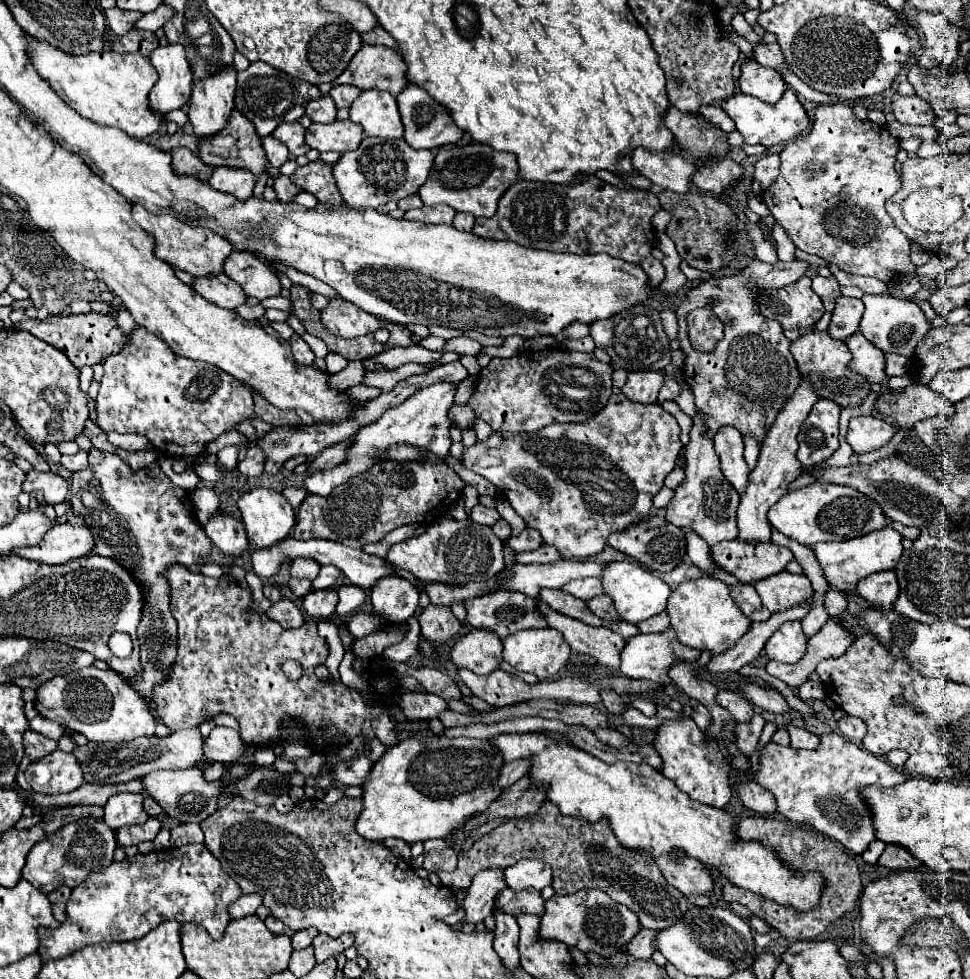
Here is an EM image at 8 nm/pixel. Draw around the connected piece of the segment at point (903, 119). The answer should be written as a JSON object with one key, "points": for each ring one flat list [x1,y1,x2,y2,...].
{"points":[[895,95,893,97,893,115,897,117,899,123,905,123,905,125,933,125,937,119,929,103,917,95,913,97]]}

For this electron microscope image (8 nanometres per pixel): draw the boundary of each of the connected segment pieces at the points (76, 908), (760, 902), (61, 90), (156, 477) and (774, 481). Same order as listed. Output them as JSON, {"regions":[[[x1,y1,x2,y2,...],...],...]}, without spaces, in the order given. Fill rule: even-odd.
{"regions":[[[191,843,183,847,169,847,161,851,151,851,149,855,137,853,135,857,127,857,123,861,113,861,105,871,95,871,85,879,85,883,73,887,71,897,65,907,65,921,51,929,39,927,39,955,45,961,67,957,87,945,95,945,101,941,133,941,147,935,161,921,177,919,179,923,199,923,209,931,213,939,221,939,225,925,229,923,227,905,241,897,241,887,221,869,219,861,203,843]],[[745,817,739,823,737,835,743,839,759,839,765,845,773,847,787,863,789,867,795,867,799,871,821,871,823,877,827,879,827,889,823,891,821,903,805,913,795,913,793,907,785,907,773,901,767,901,751,891,741,891,727,883,725,879,719,879,723,885,723,897,727,903,741,903,747,909,751,909,753,915,765,919,773,929,777,929,785,939,793,941,805,941,805,939,815,939,819,933,825,931,825,927,841,917,845,911,851,911,855,907,855,901,861,891,861,873,855,863,855,859,841,847,841,843,829,839,827,835,821,835,819,831,805,829,801,825,789,823,787,819,771,819,771,817]],[[31,39,27,55,35,71,53,87,53,91,81,117,97,125,117,127,133,139,143,139,160,128,161,115,149,109,148,94,157,82,158,75,149,59,143,55,117,55,115,51,69,55,59,47,45,41]],[[91,449,89,451,89,467,83,471,73,473,71,479,71,511,73,515,81,517,83,523,93,531,93,539,97,539,97,555,115,559,121,563,135,583,143,591,143,613,141,623,137,627,137,639,139,639,139,659,141,659,141,675,129,683,139,697,149,695,165,675,169,675,169,667,173,665,173,659,177,657,177,621,171,613,171,595,169,595,169,579,165,577,165,571,173,563,193,567,199,565,203,559,211,555,213,543,205,535,203,525,193,515,193,503,185,489,175,487,169,477,161,471,159,463,151,463,147,469,139,469,133,473,133,469,117,455,117,453,101,453]],[[801,379,801,385,793,393,793,397,785,403,781,415,777,415,777,423,771,425,771,429,765,437,765,443,761,447,761,453,759,453,759,463,751,471,747,491,741,497,741,503,737,507,737,523,739,523,739,539,741,541,757,541,757,543,769,541,771,529,769,529,769,521,767,521,767,511,773,503,777,503,787,493,787,485,801,473,801,463,795,457,797,433,815,401,817,401,817,395,813,393,811,383,807,379]]]}

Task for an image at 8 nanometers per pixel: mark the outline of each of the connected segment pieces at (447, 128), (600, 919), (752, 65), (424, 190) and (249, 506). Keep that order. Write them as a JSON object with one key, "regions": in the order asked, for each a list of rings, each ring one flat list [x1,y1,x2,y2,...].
{"regions":[[[417,85,405,87,397,95,397,105,399,105,399,111,401,111,403,125,405,125,403,139,413,149,437,149,437,147,443,147,443,145,455,145,463,137,463,131,451,121,451,117,445,111,445,107,435,103,431,99,431,95,425,93,425,89,421,89]],[[581,889,573,895,553,895,545,901,545,915,539,925,539,939,561,941,567,947,575,947,581,953,597,953,611,957,619,953,641,929,639,919,625,905,615,903,609,895,599,889]],[[743,61,739,87,745,95,753,95,773,105,783,97,787,83,783,81,783,77,777,71,765,69,757,61]],[[471,143,467,147,453,147,435,155,435,165,427,183,419,189,425,205,451,205,455,211,471,213,475,217,493,217,499,197,517,181,517,161,513,153,495,151,487,145]],[[257,487,241,495,237,505,249,543,257,549,283,541,295,525,293,507,275,489]]]}

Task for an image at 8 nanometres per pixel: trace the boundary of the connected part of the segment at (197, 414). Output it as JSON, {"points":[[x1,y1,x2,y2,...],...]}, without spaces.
{"points":[[143,327,133,329,129,333,129,339,125,339,125,347,119,353,109,355,103,365,105,375,101,379,99,395,95,401,97,425,105,433,117,431,145,435,155,449,167,455,201,455,205,453,207,443,213,441,217,435,233,429,237,423,255,415,251,389,247,391,245,383,233,379,219,367,175,355,173,351,169,351,165,341,145,331]]}

